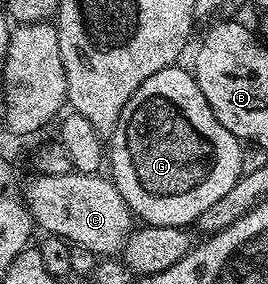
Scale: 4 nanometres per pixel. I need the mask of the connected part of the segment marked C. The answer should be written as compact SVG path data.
M37 173L36 178L28 182L28 187L22 193L22 201L32 213L33 223L44 229L45 235L53 234L64 239L72 246L81 246L97 256L116 256L124 249L124 241L132 234L134 229L134 215L122 200L115 182L107 177L100 178L99 173L95 174L63 174L62 176L50 176L49 174Z

